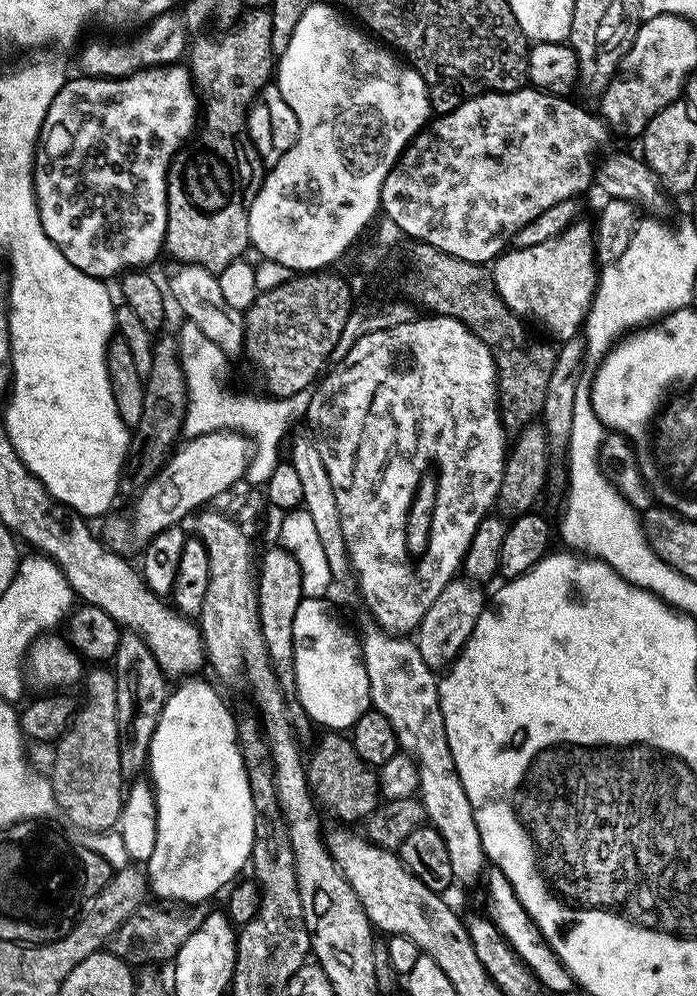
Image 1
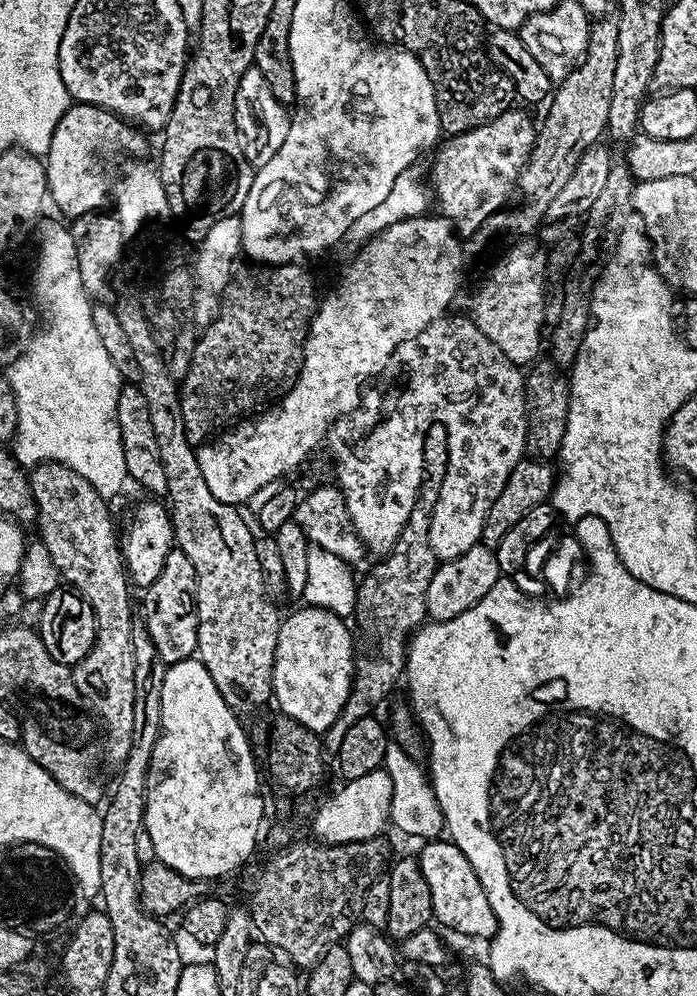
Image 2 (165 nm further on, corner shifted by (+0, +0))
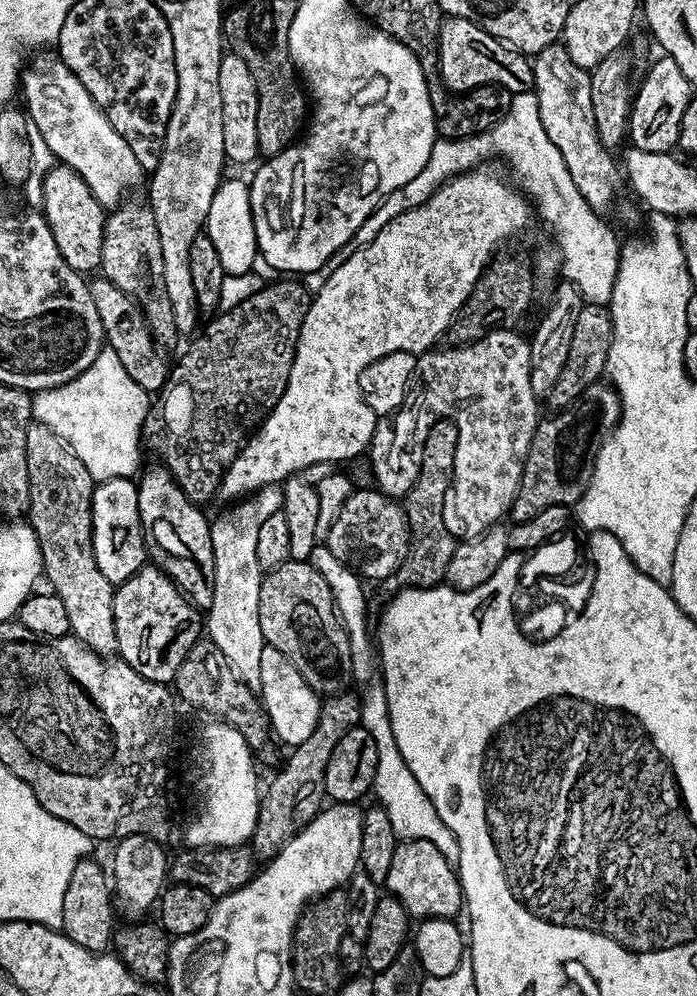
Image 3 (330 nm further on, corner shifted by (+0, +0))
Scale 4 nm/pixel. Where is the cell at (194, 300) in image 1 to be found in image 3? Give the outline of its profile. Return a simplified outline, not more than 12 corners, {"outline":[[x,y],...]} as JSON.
{"outline":[[59,58],[22,76],[29,121],[100,204],[144,165]]}

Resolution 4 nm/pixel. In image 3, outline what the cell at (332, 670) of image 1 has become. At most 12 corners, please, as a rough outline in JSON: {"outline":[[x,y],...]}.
{"outline":[[264,647],[258,695],[287,746],[310,738],[321,697]]}

